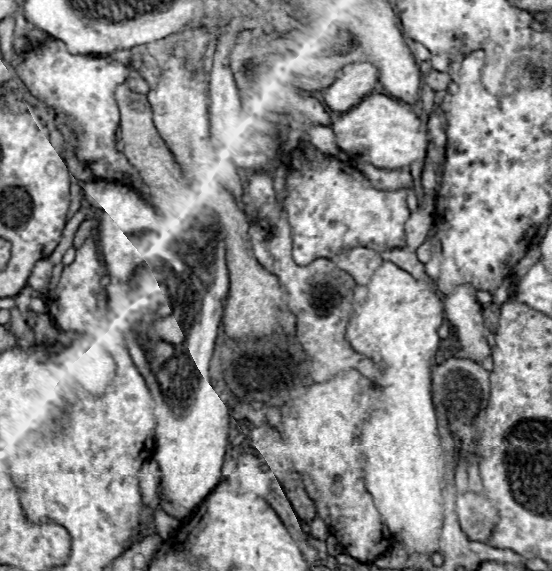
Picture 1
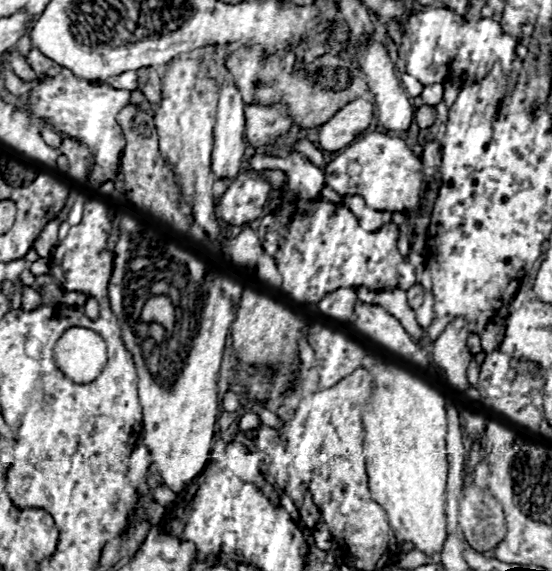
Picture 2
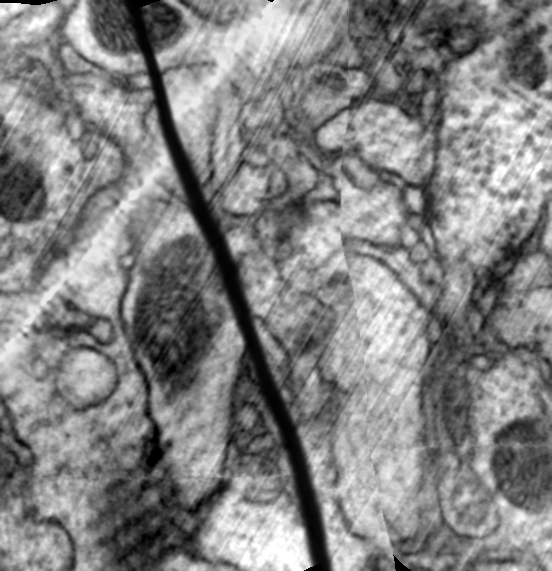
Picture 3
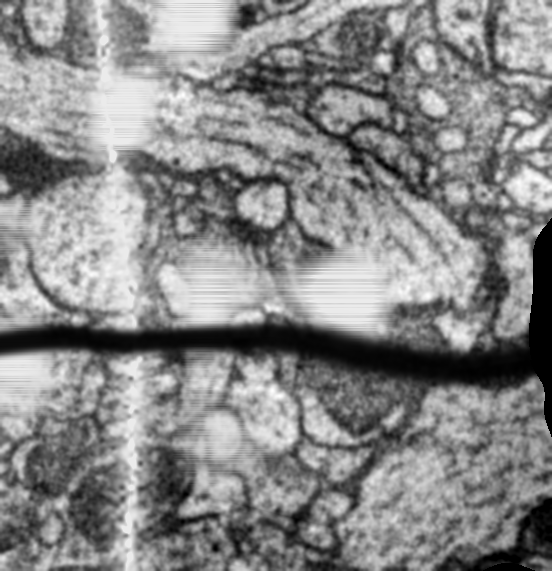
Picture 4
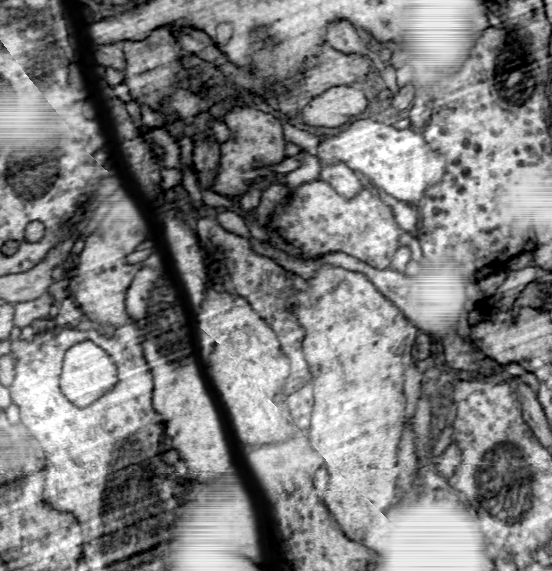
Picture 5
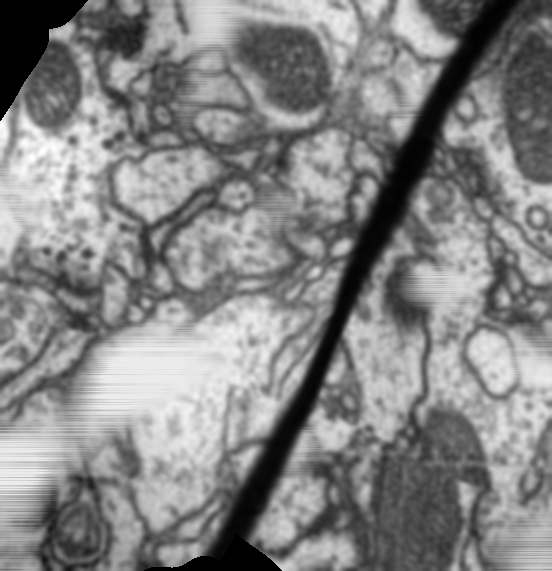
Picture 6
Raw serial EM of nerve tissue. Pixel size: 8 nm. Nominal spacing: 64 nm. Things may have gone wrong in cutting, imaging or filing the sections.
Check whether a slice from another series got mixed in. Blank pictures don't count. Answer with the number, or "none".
4

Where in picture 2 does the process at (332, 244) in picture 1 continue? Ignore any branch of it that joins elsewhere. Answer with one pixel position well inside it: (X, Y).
(322, 249)

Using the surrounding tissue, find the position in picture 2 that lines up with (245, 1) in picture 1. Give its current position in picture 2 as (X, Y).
(257, 15)

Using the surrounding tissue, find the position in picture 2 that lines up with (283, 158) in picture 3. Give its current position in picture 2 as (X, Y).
(285, 159)

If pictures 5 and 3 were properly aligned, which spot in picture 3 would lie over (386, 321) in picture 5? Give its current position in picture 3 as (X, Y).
(398, 304)

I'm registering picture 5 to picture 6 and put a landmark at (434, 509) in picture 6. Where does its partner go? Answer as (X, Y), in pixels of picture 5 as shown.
(113, 527)

